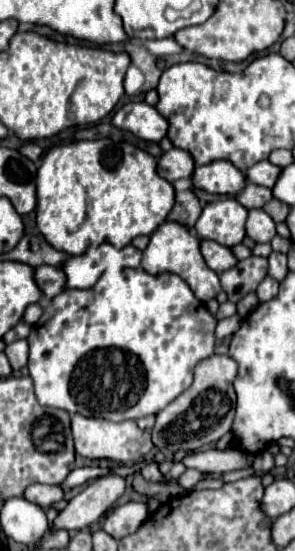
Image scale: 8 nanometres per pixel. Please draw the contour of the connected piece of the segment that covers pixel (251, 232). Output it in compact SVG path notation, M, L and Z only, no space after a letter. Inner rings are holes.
M262 209L250 211L248 213L248 221L246 221L246 235L254 243L270 243L272 237L276 235L272 217L268 213L264 213Z

